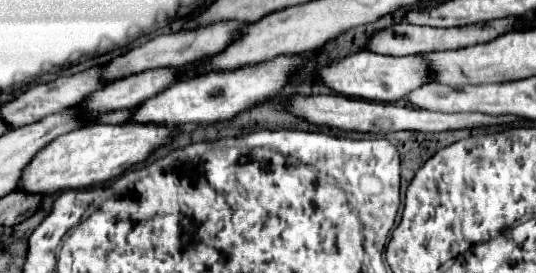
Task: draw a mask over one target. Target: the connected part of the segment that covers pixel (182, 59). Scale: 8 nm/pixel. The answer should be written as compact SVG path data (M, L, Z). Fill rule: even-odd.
M232 22L230 24L212 24L210 28L198 28L198 32L174 32L174 34L168 34L168 36L156 36L154 40L138 46L138 48L132 48L130 52L110 60L108 64L102 66L102 72L100 72L100 78L104 82L116 82L120 78L126 78L126 76L132 76L132 74L140 74L140 72L146 72L146 70L154 70L154 68L180 68L180 66L186 66L186 62L194 62L198 58L206 58L210 54L216 54L218 48L230 44L230 40L236 40L238 38L238 28L242 24L240 22Z

